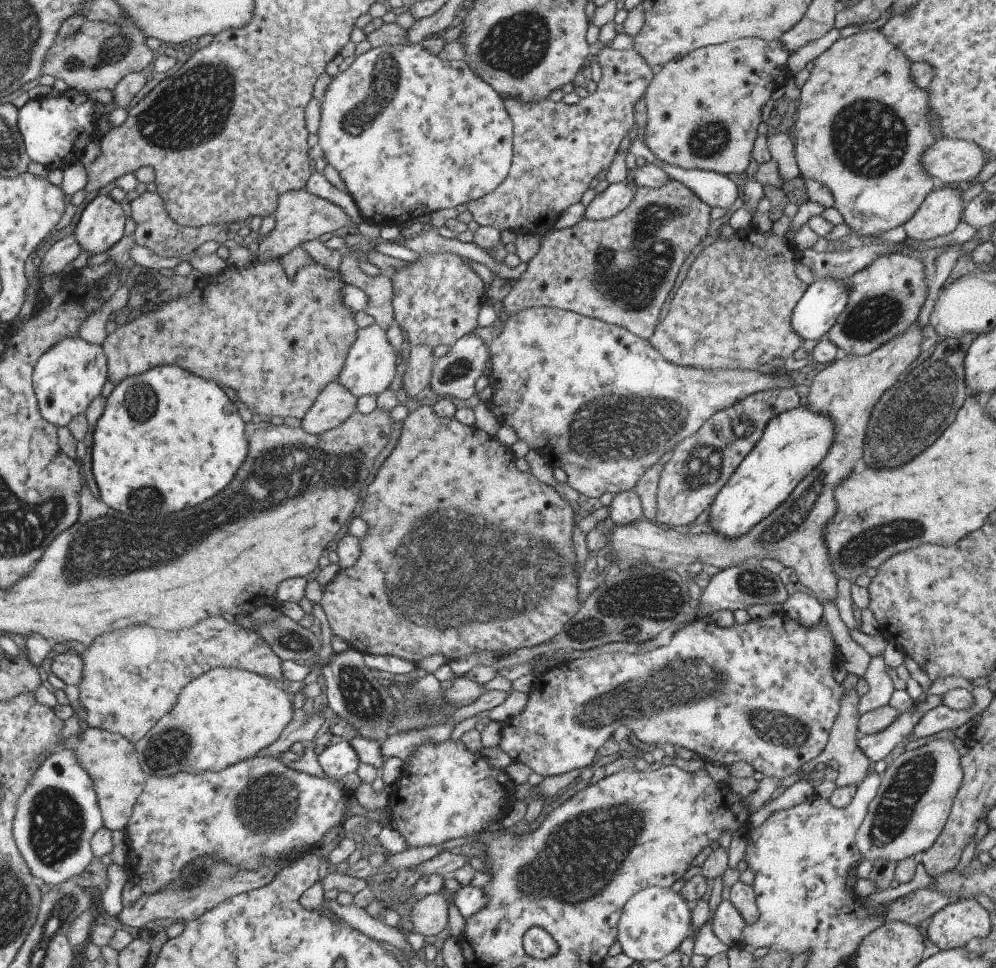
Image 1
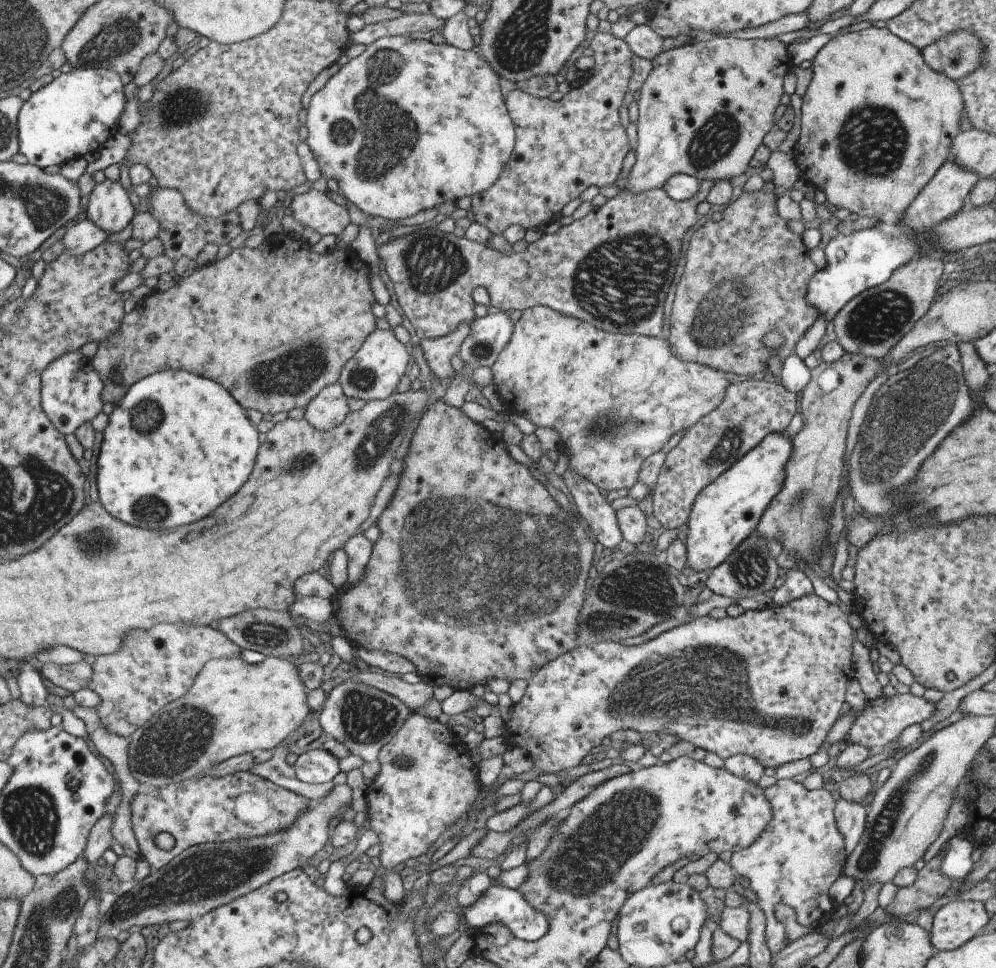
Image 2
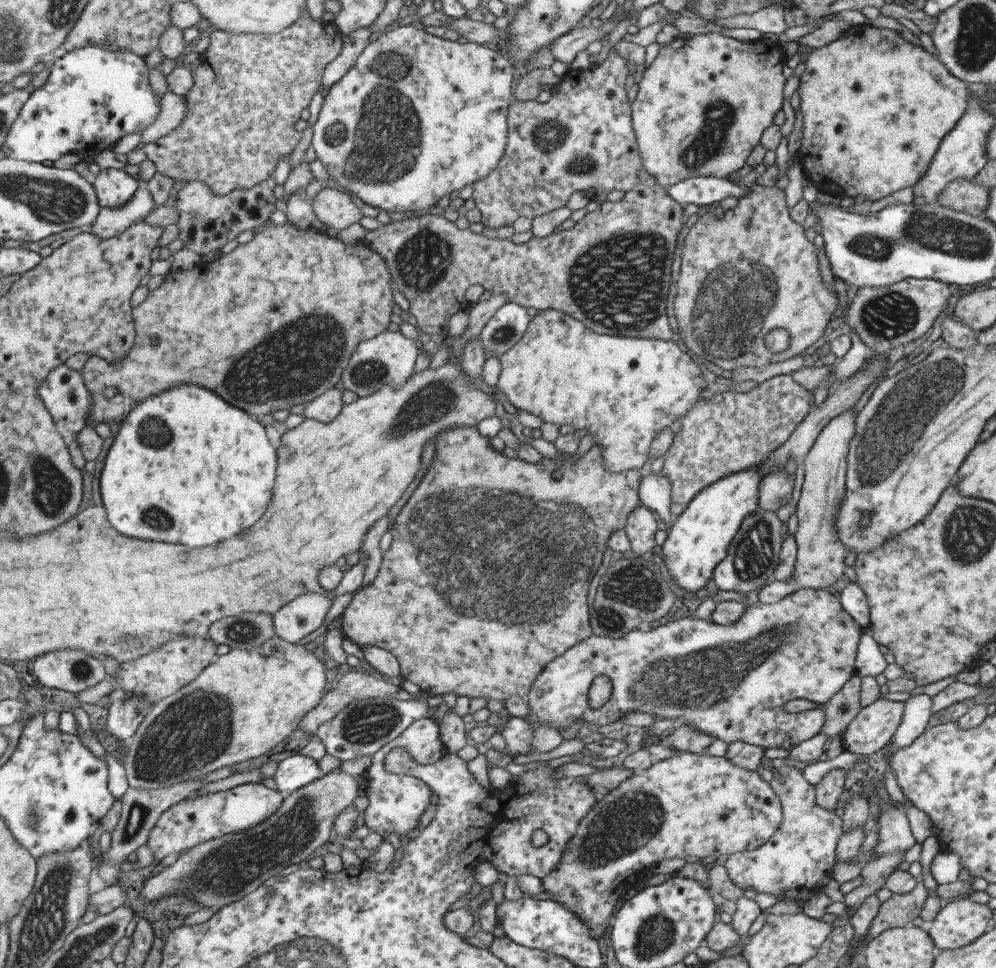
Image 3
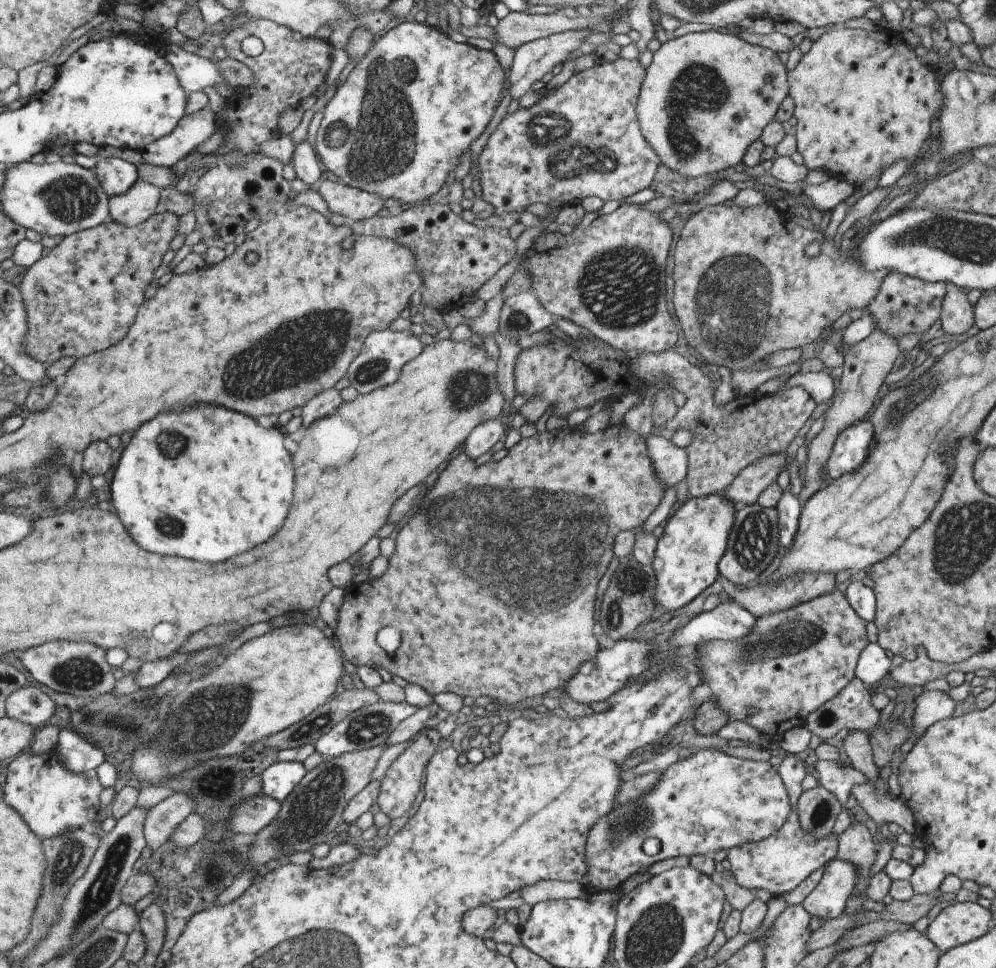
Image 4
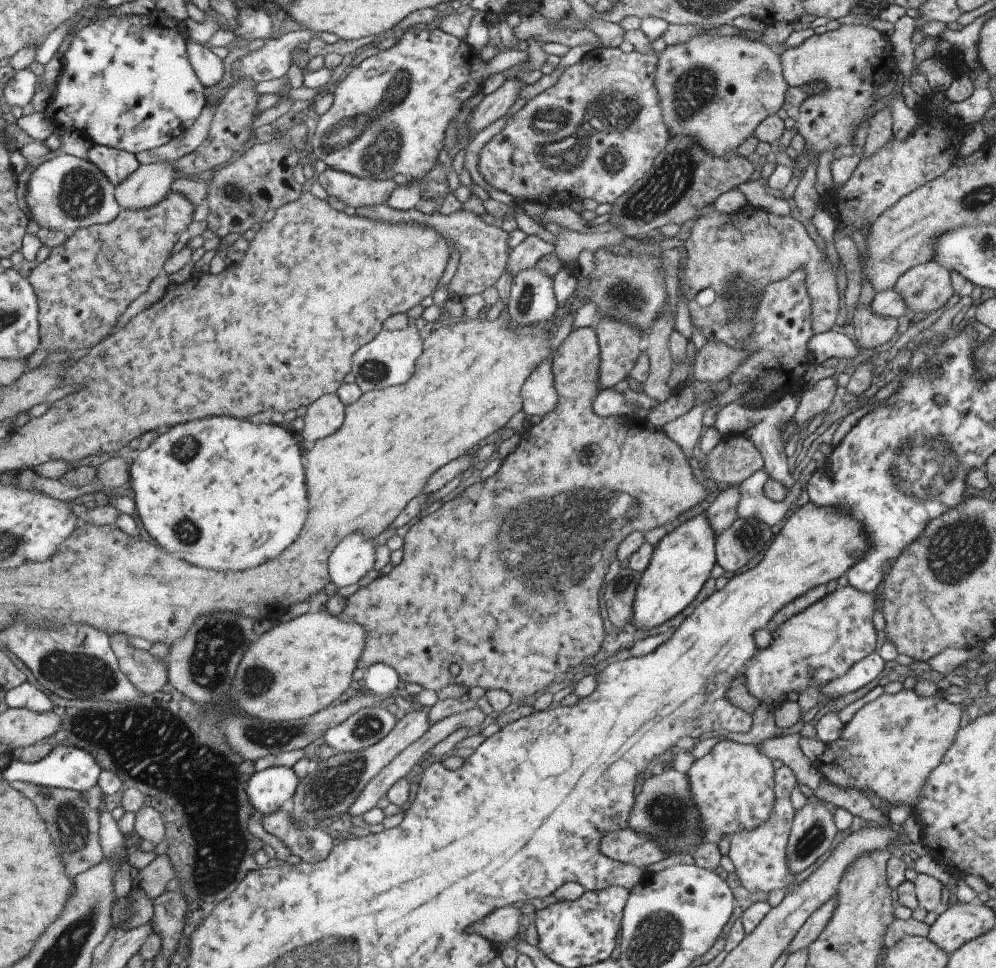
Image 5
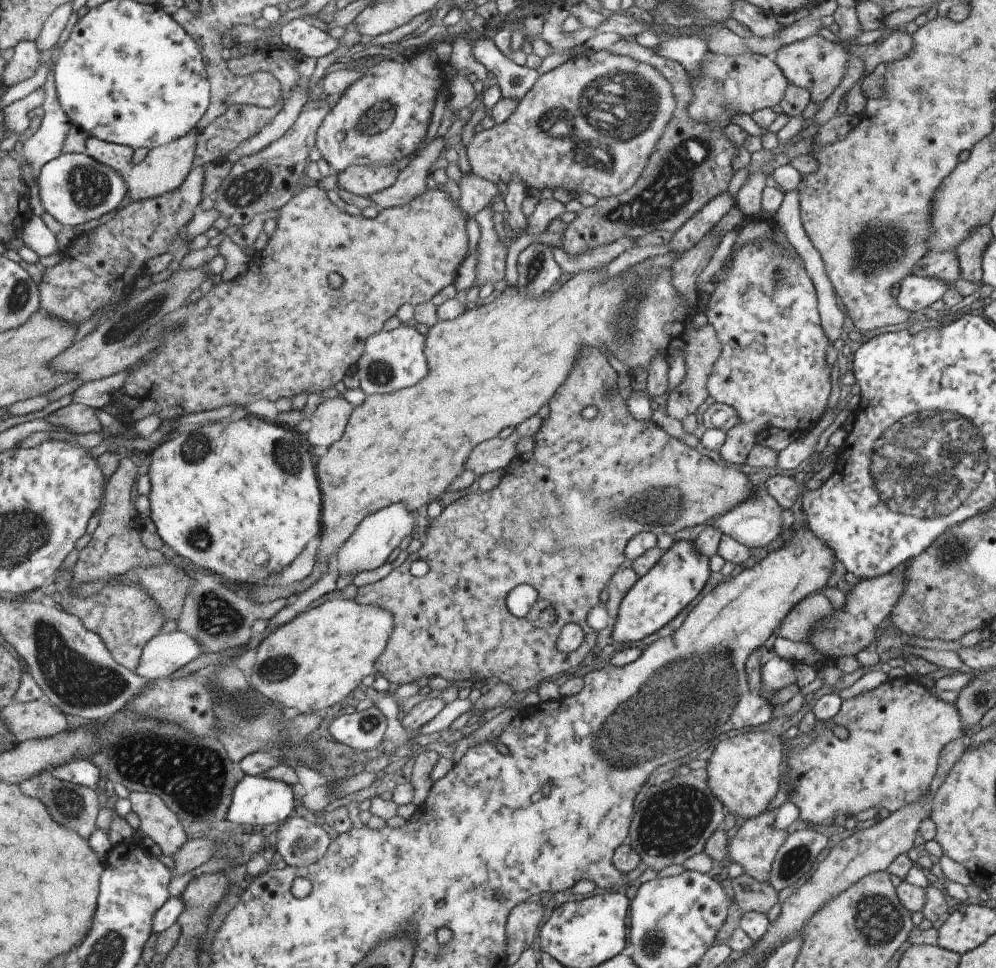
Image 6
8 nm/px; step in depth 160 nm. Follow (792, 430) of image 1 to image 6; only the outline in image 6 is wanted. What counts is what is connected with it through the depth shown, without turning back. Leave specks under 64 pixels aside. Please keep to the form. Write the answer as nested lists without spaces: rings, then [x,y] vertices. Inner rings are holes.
[[[678,540],[673,541],[671,546],[662,551],[659,560],[647,571],[647,574],[638,577],[637,582],[623,595],[618,606],[617,616],[612,622],[612,638],[617,642],[637,642],[652,632],[656,632],[665,626],[672,618],[675,618],[693,597],[699,594],[703,584],[709,578],[708,559],[694,546],[695,542]]]

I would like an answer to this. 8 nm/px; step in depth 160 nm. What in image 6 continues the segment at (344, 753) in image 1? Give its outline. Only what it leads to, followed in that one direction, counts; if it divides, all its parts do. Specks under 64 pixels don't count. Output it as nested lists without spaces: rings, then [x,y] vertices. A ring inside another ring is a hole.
[[[245,775],[232,790],[225,818],[233,824],[264,825],[272,828],[275,827],[275,822],[281,822],[293,814],[293,806],[294,795],[285,782],[267,778],[265,775]]]

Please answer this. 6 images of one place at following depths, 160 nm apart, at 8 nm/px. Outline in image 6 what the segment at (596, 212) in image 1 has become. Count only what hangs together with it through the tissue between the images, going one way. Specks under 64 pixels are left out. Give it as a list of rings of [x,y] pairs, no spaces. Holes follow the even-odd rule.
[[[707,50],[696,59],[695,65],[698,66],[698,75],[687,74],[692,97],[686,115],[710,131],[723,131],[736,115],[750,115],[756,110],[777,106],[788,85],[775,62],[759,54],[746,57],[744,54],[722,55]]]

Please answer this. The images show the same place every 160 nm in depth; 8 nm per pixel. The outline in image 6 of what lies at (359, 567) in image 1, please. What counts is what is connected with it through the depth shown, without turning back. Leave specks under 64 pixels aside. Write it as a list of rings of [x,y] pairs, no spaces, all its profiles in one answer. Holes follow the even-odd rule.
[[[591,345],[582,346],[579,349],[579,356],[574,360],[572,367],[567,373],[566,379],[557,387],[553,396],[546,404],[549,412],[545,419],[542,419],[541,426],[534,432],[533,447],[528,453],[517,454],[508,462],[508,465],[503,469],[504,474],[499,483],[492,490],[481,492],[479,490],[460,496],[457,500],[447,505],[444,509],[436,512],[435,516],[430,520],[430,528],[425,539],[420,544],[418,549],[412,550],[409,554],[409,563],[407,558],[405,562],[397,564],[393,570],[384,578],[377,582],[370,583],[360,587],[354,597],[355,604],[371,605],[386,610],[392,616],[392,632],[388,636],[385,648],[382,653],[375,659],[374,671],[383,678],[386,678],[391,684],[404,685],[407,683],[415,683],[419,678],[441,677],[445,680],[462,681],[470,685],[476,680],[485,680],[486,678],[498,678],[504,685],[512,690],[516,699],[528,692],[531,686],[539,686],[540,684],[551,681],[553,676],[567,676],[582,663],[583,658],[587,656],[587,652],[595,646],[596,631],[594,631],[585,622],[585,615],[591,608],[598,605],[599,593],[603,590],[611,575],[616,571],[618,566],[625,564],[623,554],[625,543],[638,532],[647,531],[649,533],[659,534],[661,532],[673,533],[676,530],[681,530],[685,527],[691,527],[707,522],[709,518],[717,514],[723,514],[729,509],[750,497],[755,486],[752,486],[739,470],[733,468],[729,464],[728,467],[723,467],[724,463],[714,464],[709,458],[701,455],[694,448],[685,445],[681,439],[676,439],[667,435],[651,420],[641,422],[636,421],[627,412],[624,400],[619,396],[615,379],[617,375],[611,368],[605,356],[599,349]],[[587,406],[596,406],[598,412],[593,418],[583,418],[581,410]],[[413,560],[425,560],[427,563],[427,573],[420,577],[414,577],[409,574],[408,566]],[[518,584],[528,584],[535,589],[535,594],[539,598],[543,598],[543,602],[547,602],[547,606],[551,606],[551,616],[555,619],[551,621],[551,617],[547,620],[539,620],[534,622],[534,626],[527,624],[524,618],[517,618],[509,614],[505,604],[506,594]],[[573,622],[583,630],[582,643],[580,646],[569,653],[561,653],[555,647],[555,640],[559,636],[559,630],[564,624]]]

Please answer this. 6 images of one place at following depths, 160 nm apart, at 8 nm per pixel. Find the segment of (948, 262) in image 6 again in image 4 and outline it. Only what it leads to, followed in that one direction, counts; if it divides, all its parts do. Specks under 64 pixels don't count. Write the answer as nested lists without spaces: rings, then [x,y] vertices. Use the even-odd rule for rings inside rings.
[[[889,273],[880,280],[874,298],[871,298],[863,310],[874,320],[875,329],[895,340],[905,334],[922,334],[939,318],[941,300],[947,287],[948,284],[941,281],[927,282],[907,275]]]

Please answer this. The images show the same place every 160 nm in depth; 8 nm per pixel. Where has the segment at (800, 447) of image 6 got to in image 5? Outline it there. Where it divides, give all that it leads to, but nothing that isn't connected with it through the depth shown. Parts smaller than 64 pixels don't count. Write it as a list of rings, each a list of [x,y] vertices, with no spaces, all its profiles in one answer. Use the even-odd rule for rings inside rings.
[[[761,468],[738,484],[740,499],[736,510],[737,517],[753,517],[771,527],[787,514],[789,505],[801,490],[800,483],[794,482],[781,502],[773,502],[762,491],[763,483],[767,478],[768,476]]]

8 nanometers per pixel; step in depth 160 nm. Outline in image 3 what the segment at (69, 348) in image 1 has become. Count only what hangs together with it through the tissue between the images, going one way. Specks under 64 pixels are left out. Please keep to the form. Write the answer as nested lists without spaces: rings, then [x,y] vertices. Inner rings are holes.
[[[65,363],[51,371],[49,377],[43,381],[40,387],[40,396],[43,399],[46,409],[55,419],[58,429],[63,435],[75,436],[81,428],[85,428],[90,422],[90,415],[94,409],[94,398],[86,385],[83,370],[71,368]]]

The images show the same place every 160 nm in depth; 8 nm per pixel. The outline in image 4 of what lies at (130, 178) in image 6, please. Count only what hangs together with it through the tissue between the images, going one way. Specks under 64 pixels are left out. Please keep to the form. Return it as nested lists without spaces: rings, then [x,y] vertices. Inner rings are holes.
[[[139,178],[125,194],[110,197],[110,220],[128,227],[142,225],[157,213],[163,191]]]

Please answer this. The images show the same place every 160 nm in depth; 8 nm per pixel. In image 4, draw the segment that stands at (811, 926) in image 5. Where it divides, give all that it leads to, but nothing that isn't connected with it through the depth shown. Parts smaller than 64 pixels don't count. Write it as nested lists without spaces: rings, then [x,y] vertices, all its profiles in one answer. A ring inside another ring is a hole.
[[[833,857],[825,866],[818,884],[803,898],[801,906],[823,921],[839,916],[845,899],[858,881],[858,868],[852,863]]]

